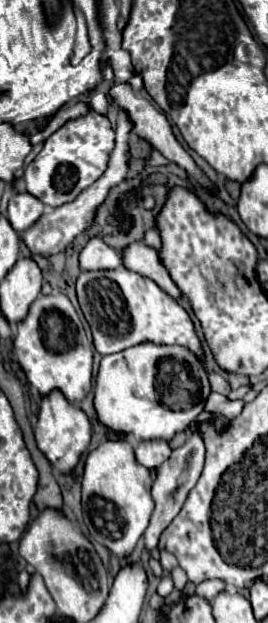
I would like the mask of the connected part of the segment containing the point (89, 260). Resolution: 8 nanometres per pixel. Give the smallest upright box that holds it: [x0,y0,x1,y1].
[80,237,124,271]

